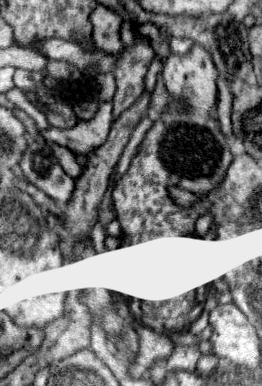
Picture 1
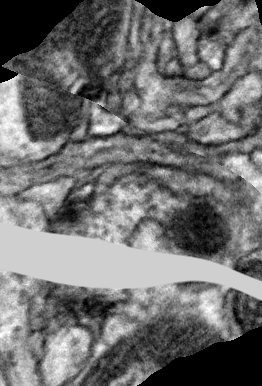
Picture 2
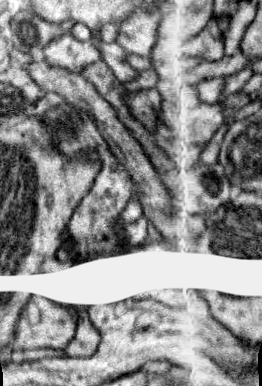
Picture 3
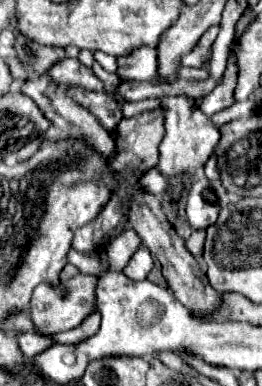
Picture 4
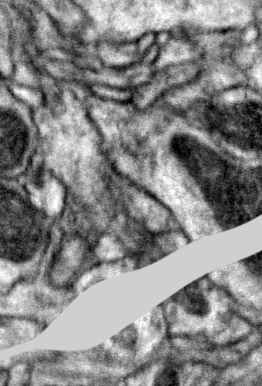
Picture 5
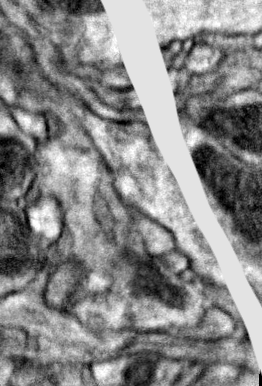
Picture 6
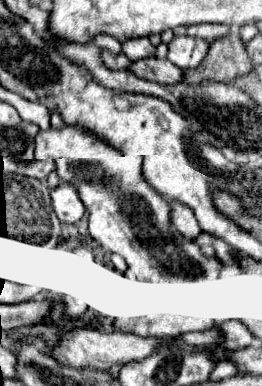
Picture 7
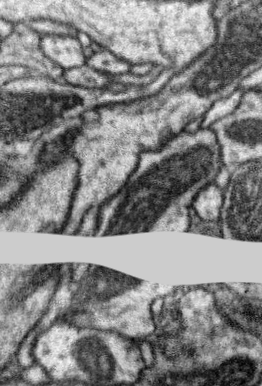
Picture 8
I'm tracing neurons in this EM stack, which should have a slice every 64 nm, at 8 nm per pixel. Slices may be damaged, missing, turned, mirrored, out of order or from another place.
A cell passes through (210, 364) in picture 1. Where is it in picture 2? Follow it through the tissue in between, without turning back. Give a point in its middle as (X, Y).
(36, 336)

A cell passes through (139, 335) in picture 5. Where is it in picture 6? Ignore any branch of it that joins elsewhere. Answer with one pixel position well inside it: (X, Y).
(105, 314)

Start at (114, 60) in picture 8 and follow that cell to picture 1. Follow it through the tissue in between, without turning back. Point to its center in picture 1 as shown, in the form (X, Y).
(107, 26)

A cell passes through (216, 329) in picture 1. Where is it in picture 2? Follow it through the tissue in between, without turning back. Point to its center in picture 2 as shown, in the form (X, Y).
(66, 350)

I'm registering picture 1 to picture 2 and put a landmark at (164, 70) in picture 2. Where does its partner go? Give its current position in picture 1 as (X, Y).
(50, 93)

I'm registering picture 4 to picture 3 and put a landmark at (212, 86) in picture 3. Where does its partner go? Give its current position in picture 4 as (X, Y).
(212, 98)

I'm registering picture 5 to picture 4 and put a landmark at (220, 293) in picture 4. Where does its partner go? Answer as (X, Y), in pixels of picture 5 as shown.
(36, 284)

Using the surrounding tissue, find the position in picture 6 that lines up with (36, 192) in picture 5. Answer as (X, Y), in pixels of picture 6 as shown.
(35, 214)

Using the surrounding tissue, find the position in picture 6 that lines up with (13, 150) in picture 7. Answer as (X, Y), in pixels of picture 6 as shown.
(11, 167)

